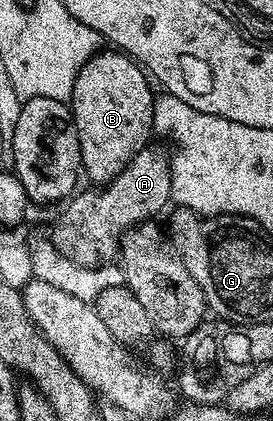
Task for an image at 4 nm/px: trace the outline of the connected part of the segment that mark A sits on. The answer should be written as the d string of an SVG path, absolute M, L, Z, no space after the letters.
M144 148L136 154L132 160L127 164L127 168L123 168L123 172L119 172L119 176L115 176L109 182L98 185L96 188L89 188L93 190L82 189L80 192L74 193L72 197L64 203L65 211L57 218L57 223L54 224L53 230L51 229L51 237L55 248L59 248L59 252L63 256L67 256L67 260L75 260L75 264L83 264L84 266L103 266L112 263L114 259L118 257L119 251L121 249L121 237L124 236L125 231L130 229L134 224L140 224L142 222L147 222L156 219L157 213L164 208L165 205L170 205L171 202L171 172L169 171L169 158L167 154L164 154L161 150L153 150L154 148Z

